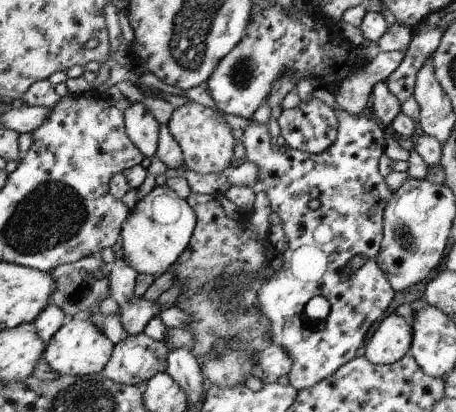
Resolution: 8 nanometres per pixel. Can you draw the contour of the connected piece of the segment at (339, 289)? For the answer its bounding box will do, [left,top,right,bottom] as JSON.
[242,107,395,391]

